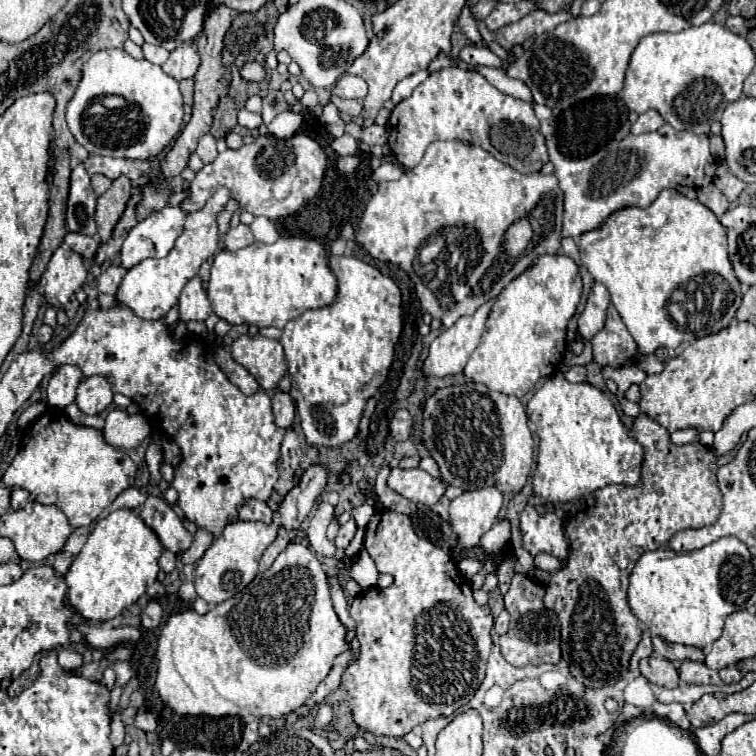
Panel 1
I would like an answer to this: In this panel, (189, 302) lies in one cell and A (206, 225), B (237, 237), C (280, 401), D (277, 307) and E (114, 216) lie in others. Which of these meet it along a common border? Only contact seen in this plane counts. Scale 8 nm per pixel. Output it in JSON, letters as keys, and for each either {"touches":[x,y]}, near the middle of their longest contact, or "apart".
{"A":{"touches":[184,286]},"B":"apart","C":"apart","D":{"touches":[208,299]},"E":"apart"}

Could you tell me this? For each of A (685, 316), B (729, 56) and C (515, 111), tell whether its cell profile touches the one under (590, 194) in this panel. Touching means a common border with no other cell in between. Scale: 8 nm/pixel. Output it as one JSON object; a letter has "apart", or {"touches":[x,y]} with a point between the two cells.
{"A":{"touches":[621,209]},"B":{"touches":[683,129]},"C":{"touches":[540,131]}}

